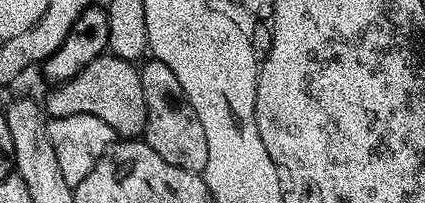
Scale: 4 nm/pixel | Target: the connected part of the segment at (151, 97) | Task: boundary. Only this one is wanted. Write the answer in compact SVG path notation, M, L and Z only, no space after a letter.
M156 59L144 62L140 68L142 92L145 93L146 125L143 141L150 145L171 165L202 174L209 159L209 145L206 144L205 129L197 113L184 95L180 81L164 62Z

